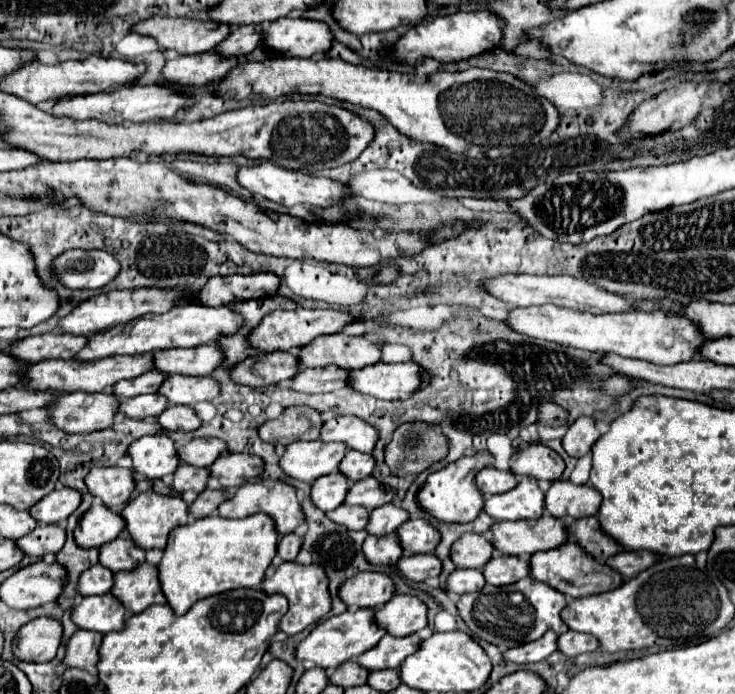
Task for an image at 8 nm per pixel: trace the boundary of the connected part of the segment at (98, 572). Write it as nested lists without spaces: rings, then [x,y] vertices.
[[[96,564],[92,568],[88,568],[78,582],[78,592],[82,596],[92,596],[92,594],[106,594],[112,590],[112,580],[114,574],[108,572],[108,568],[104,568],[102,564]]]

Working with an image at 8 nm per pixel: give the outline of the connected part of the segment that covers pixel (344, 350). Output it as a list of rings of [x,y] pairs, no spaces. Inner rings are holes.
[[[344,332],[318,336],[300,352],[300,364],[304,368],[324,368],[334,364],[340,368],[356,370],[366,368],[368,364],[376,364],[380,360],[380,342],[368,340],[366,336],[350,336]]]

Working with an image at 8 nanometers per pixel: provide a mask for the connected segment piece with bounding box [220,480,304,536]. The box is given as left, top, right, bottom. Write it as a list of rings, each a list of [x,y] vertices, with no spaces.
[[[254,480],[254,482],[248,482],[242,488],[238,488],[236,494],[230,500],[226,500],[220,506],[220,516],[224,516],[224,518],[244,518],[244,516],[250,516],[250,514],[256,514],[256,512],[270,514],[276,522],[278,534],[282,534],[282,536],[294,532],[304,522],[304,510],[300,506],[298,498],[296,498],[296,488],[282,482],[282,480]]]

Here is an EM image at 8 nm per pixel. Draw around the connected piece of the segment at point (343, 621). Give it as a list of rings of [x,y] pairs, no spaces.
[[[364,608],[364,610],[346,610],[340,616],[332,616],[328,620],[324,620],[322,624],[318,624],[296,648],[296,658],[310,664],[310,666],[322,666],[328,672],[332,672],[334,668],[338,668],[340,664],[358,658],[360,654],[364,654],[366,650],[374,648],[378,644],[378,640],[384,636],[384,628],[380,628],[376,624],[374,618],[374,610]]]

